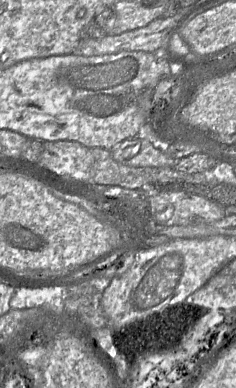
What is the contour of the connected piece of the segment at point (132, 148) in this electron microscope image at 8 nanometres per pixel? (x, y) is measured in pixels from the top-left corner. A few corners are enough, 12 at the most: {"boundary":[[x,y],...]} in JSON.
{"boundary":[[137,136],[108,150],[131,167],[174,167],[178,161]]}

